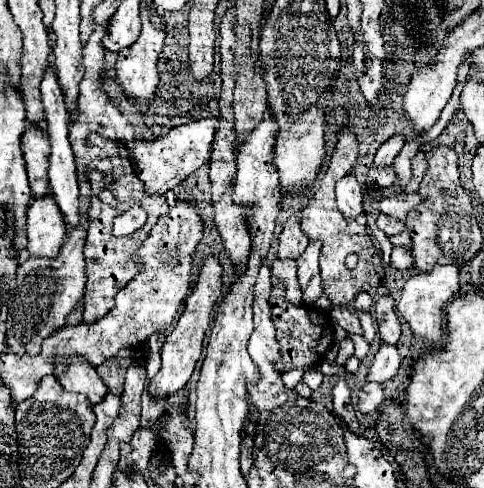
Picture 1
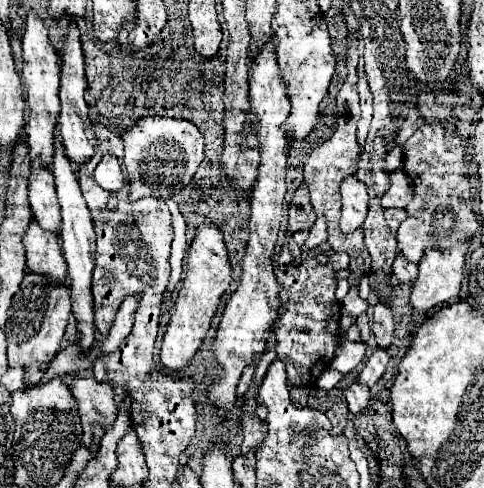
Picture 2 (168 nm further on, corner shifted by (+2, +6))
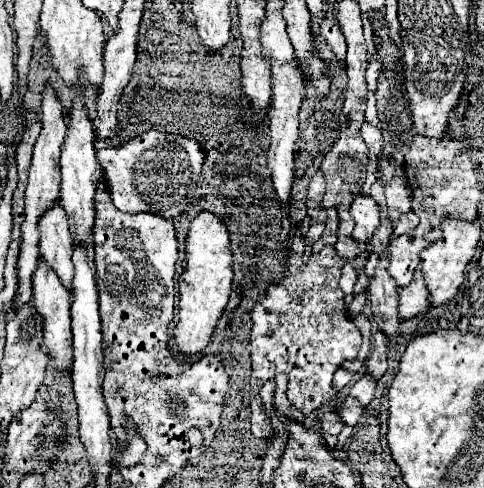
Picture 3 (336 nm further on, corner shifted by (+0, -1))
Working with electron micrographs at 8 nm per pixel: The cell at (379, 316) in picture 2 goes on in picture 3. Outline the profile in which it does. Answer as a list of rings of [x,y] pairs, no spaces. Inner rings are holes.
[[[376,332],[372,352],[368,356],[368,362],[364,362],[364,372],[370,374],[374,380],[378,380],[386,372],[386,344],[388,338],[382,332]]]

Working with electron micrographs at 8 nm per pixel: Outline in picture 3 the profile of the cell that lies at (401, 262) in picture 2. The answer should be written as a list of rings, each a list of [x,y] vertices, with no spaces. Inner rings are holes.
[[[422,272],[414,274],[412,282],[408,286],[400,288],[398,294],[400,294],[400,306],[398,306],[400,320],[416,318],[418,310],[422,310],[426,304],[430,304],[430,292],[426,288]]]

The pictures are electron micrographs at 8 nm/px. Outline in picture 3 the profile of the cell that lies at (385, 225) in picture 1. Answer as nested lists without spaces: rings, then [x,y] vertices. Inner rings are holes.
[[[408,212],[408,214],[402,214],[396,228],[394,228],[394,236],[402,236],[406,232],[410,232],[412,228],[418,226],[418,216],[414,212]]]

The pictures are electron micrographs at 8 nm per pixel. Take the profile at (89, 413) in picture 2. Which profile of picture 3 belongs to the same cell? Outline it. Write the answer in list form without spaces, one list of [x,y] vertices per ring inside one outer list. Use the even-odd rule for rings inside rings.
[[[136,434],[130,436],[130,444],[128,448],[120,454],[120,452],[114,452],[114,468],[116,466],[132,466],[132,464],[138,464],[138,460],[144,456],[144,450],[146,450],[146,444],[142,442],[142,438],[138,438]]]

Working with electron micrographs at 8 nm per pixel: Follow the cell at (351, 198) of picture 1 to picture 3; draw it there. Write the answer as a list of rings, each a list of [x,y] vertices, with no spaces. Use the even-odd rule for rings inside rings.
[[[356,196],[350,208],[352,218],[356,220],[356,228],[352,232],[352,238],[358,244],[366,244],[374,230],[380,224],[380,214],[378,214],[378,204],[370,196]]]

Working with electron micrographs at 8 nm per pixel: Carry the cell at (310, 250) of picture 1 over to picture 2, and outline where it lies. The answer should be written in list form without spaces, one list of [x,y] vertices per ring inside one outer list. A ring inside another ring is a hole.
[[[318,217],[316,223],[314,223],[314,227],[310,229],[310,235],[308,235],[306,243],[304,243],[304,249],[318,247],[320,243],[326,241],[326,237],[328,237],[328,233],[326,233],[326,219],[324,217]]]

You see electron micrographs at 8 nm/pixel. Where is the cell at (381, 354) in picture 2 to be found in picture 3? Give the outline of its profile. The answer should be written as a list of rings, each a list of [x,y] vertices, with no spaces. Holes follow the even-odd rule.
[[[364,374],[352,388],[350,388],[350,396],[356,398],[360,402],[360,406],[368,406],[370,400],[374,398],[374,390],[376,390],[376,380],[372,380],[368,374]]]

